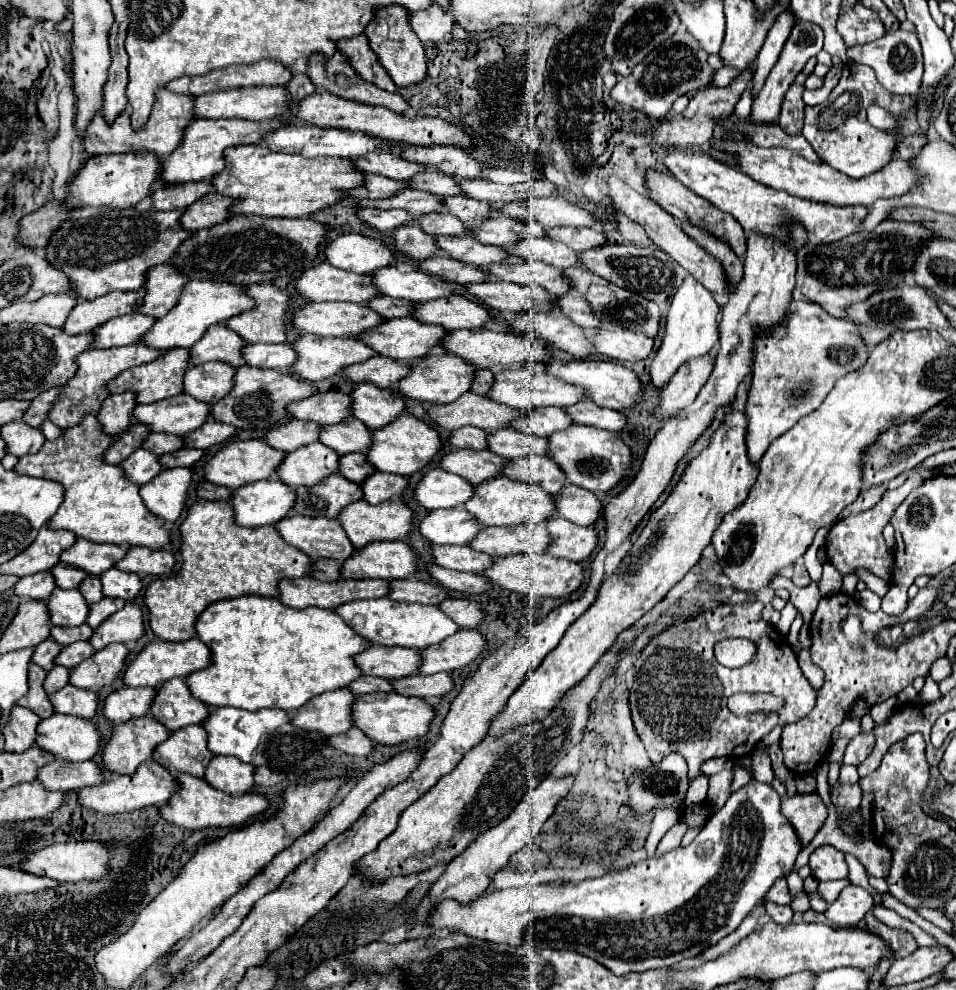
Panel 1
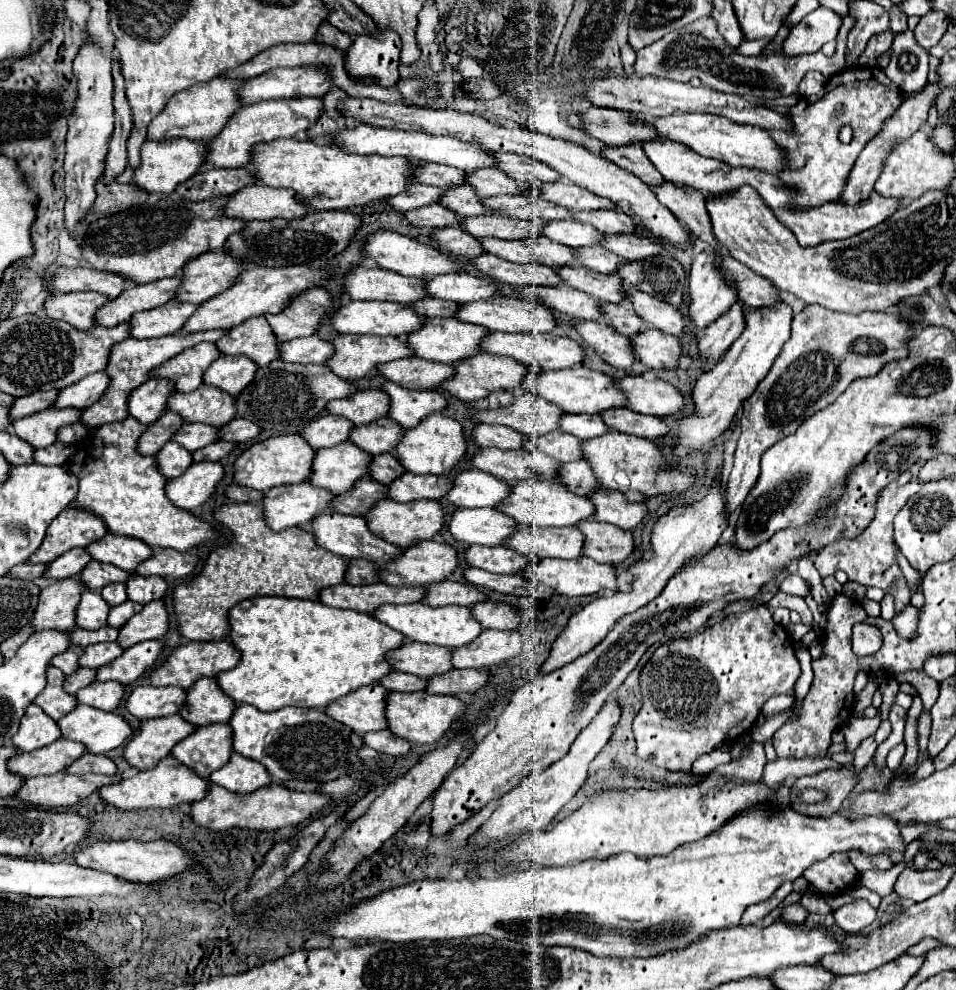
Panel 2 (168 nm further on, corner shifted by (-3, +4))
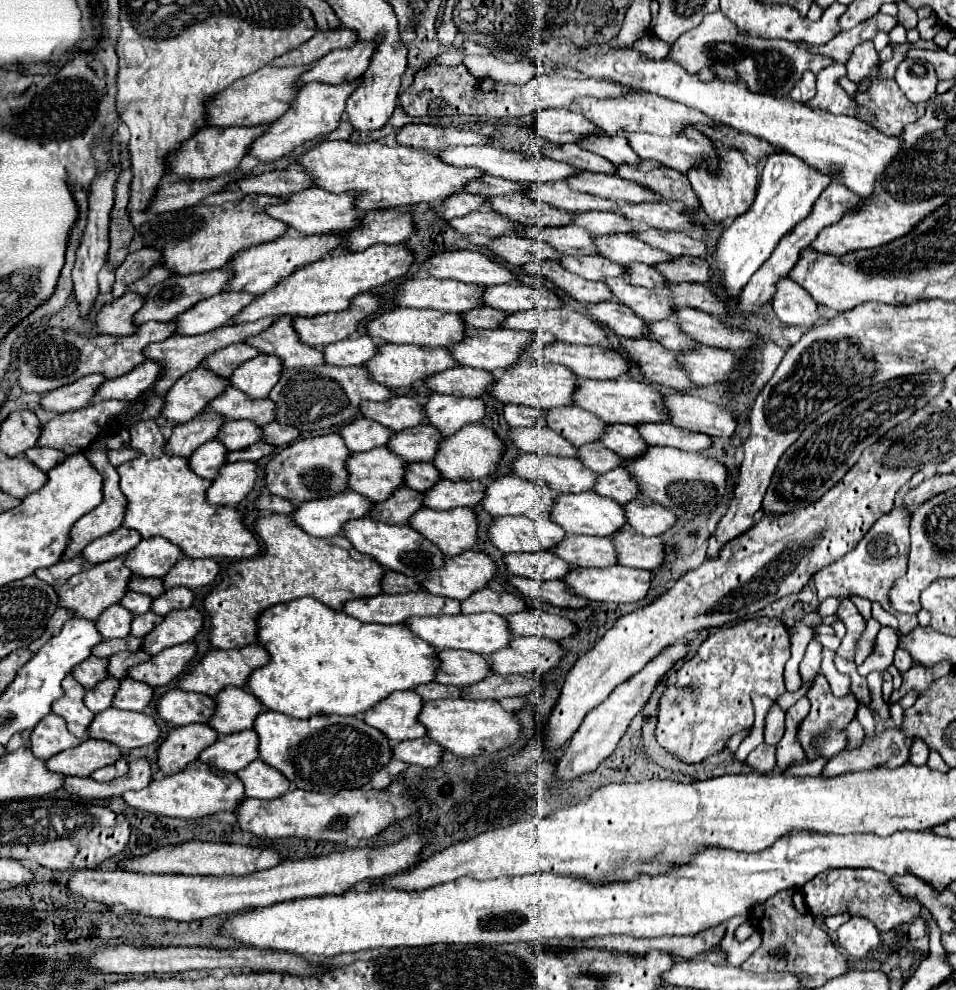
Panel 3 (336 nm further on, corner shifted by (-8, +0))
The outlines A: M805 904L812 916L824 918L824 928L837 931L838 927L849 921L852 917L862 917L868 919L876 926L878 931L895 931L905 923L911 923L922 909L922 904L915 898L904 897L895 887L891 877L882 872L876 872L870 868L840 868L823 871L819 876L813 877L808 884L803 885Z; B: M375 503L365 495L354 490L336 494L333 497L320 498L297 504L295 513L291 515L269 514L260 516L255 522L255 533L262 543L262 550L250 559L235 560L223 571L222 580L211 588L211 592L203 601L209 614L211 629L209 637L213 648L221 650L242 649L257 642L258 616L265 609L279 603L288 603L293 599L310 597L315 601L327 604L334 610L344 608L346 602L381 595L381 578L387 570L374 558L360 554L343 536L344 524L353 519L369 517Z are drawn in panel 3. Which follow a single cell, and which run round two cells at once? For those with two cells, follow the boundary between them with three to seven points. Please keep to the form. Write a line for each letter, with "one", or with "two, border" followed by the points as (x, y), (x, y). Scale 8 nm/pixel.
A: two, border (851, 917), (845, 912), (841, 912), (824, 918)
B: two, border (291, 515), (290, 517), (305, 532), (312, 535), (320, 537), (342, 535)

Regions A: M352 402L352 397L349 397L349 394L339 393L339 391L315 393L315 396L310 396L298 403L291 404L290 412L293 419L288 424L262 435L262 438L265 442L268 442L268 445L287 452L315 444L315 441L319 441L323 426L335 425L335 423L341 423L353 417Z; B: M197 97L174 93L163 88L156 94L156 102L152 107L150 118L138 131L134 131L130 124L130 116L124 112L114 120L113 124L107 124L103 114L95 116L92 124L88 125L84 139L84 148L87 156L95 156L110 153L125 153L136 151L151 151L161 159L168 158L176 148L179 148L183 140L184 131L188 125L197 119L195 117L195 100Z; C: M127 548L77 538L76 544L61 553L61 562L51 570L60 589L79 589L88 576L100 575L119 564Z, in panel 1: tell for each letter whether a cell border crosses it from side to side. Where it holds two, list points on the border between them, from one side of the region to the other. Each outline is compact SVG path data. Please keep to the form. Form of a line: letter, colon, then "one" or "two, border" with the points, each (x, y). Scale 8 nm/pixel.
A: two, border (293, 419), (314, 420), (322, 426)
B: one
C: two, border (60, 562), (79, 567), (91, 575)

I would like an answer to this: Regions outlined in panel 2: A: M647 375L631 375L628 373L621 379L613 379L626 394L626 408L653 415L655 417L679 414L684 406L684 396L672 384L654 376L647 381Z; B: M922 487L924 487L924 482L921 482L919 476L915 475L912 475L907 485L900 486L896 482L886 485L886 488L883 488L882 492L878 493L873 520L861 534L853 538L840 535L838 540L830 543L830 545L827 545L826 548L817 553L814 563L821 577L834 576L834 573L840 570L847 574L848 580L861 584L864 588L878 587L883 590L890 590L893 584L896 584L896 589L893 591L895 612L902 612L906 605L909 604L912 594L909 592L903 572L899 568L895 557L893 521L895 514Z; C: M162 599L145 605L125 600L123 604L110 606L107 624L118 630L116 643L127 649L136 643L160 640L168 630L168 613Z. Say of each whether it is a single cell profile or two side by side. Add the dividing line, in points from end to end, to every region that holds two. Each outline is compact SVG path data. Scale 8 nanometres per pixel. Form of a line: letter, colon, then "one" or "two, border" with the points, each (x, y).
A: one
B: one
C: two, border (142, 605), (137, 612), (117, 629)

